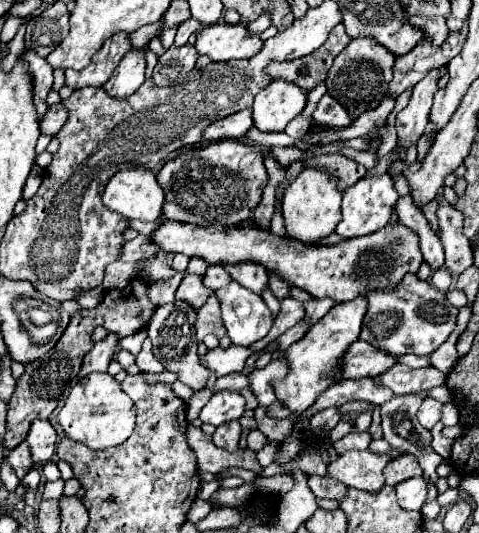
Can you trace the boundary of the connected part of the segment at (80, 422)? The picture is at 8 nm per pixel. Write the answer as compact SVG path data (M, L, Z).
M92 373L74 385L58 421L70 439L88 445L90 449L106 449L122 445L132 435L136 411L132 399L122 391L120 383L110 373Z

